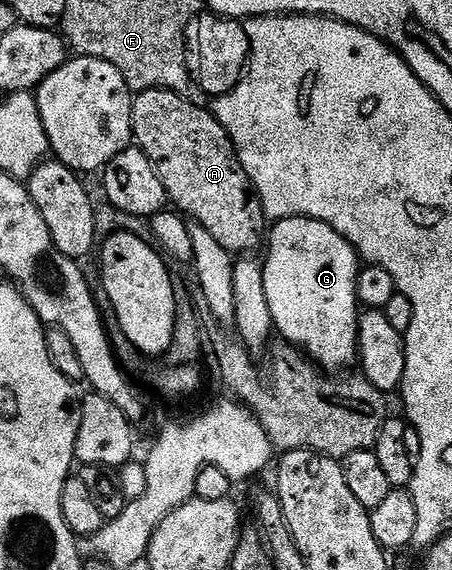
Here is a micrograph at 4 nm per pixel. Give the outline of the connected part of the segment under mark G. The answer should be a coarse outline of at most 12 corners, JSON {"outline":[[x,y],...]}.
{"outline":[[329,224],[270,227],[265,297],[327,372],[357,358],[361,259]]}

